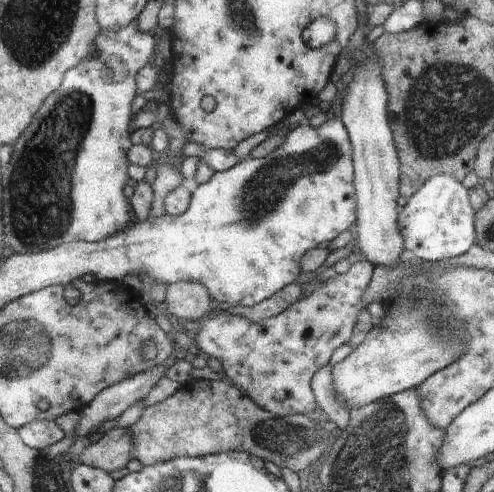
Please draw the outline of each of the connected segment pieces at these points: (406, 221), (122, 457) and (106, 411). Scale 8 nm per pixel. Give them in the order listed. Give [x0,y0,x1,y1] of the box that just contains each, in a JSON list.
[[400,173,475,262],[80,427,133,473],[76,360,167,436]]

